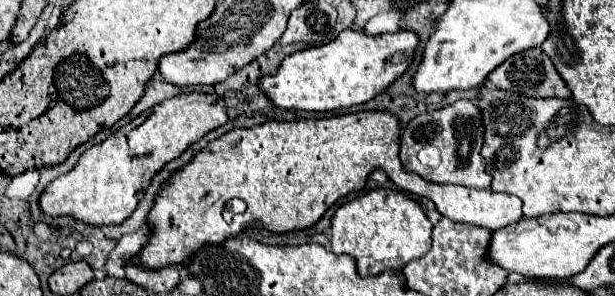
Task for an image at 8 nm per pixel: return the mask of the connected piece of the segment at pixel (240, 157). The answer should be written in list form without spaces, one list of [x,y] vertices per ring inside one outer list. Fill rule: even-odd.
[[[362,111],[330,119],[270,121],[250,129],[232,129],[198,151],[188,165],[176,171],[176,179],[156,195],[156,207],[146,219],[150,239],[140,249],[136,263],[148,269],[184,265],[200,247],[220,245],[248,227],[274,233],[308,229],[340,197],[360,191],[376,167],[384,169],[400,189],[432,199],[436,209],[452,221],[498,231],[524,217],[522,201],[516,195],[436,185],[404,171],[398,159],[398,143],[398,119],[386,111]],[[232,197],[244,199],[248,209],[226,221],[224,211],[228,211]]]

